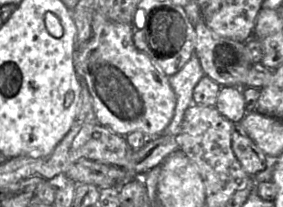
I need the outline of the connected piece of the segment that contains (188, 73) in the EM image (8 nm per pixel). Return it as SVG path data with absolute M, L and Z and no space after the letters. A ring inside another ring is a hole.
M195 53L184 67L169 77L169 82L176 94L176 108L172 121L162 135L174 135L179 132L186 110L194 103L193 91L195 86L205 76L199 58Z

